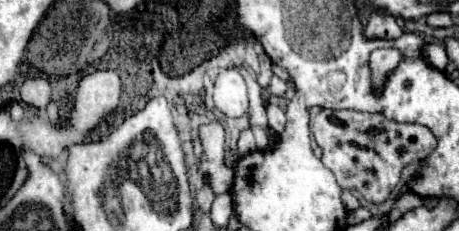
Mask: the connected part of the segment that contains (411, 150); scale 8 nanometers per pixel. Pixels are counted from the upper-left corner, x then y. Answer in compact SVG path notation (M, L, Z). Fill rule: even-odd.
M322 109L312 123L312 135L322 147L322 163L330 169L342 189L356 189L364 199L382 203L388 199L404 165L422 161L436 147L436 137L428 127L416 123L390 121L380 113L362 113L354 109Z

